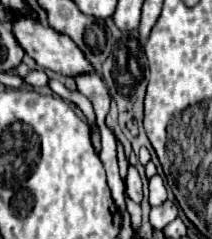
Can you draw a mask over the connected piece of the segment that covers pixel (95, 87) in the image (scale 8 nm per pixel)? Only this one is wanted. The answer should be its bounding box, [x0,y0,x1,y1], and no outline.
[73,73,111,127]

